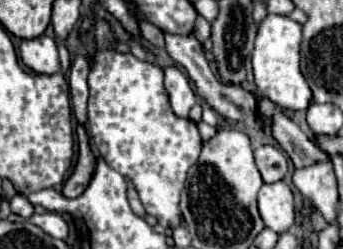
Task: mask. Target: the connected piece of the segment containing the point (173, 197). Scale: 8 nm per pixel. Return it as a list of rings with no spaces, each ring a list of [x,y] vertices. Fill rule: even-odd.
[[[105,21],[97,23],[97,45],[99,51],[95,53],[95,65],[89,73],[91,139],[109,167],[133,181],[147,213],[165,229],[175,229],[181,223],[179,195],[185,175],[201,151],[197,125],[191,119],[173,115],[159,65],[111,49],[111,33]]]

